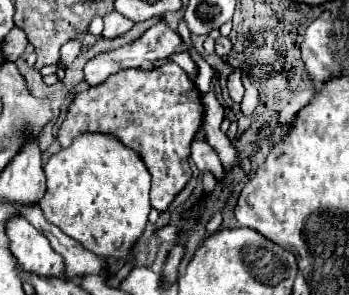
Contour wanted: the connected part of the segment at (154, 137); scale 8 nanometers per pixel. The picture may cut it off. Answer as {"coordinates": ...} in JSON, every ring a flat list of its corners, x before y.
{"coordinates":[[174,62,162,68,142,70,130,68,110,76,104,84,80,92,60,126,60,148,72,144,74,138,86,132,102,132,118,138,126,148,138,152,152,174,150,202,158,212,166,212,176,194,192,178,188,154,198,128,202,126,204,106,200,92,188,74]]}

